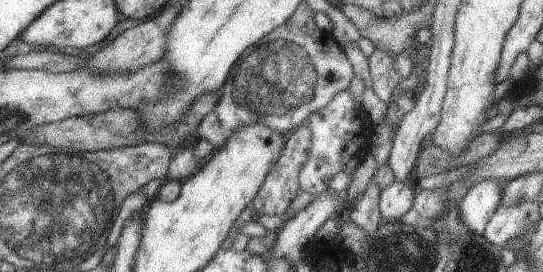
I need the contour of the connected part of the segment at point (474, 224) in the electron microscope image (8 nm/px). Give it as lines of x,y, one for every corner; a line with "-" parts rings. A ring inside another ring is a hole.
488,178
475,183
458,203
461,222
472,233
481,234
487,221
499,208
503,184
499,180

